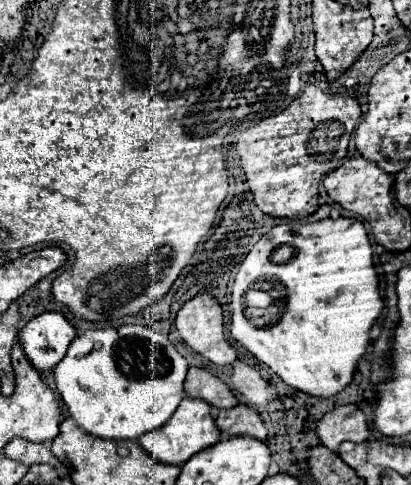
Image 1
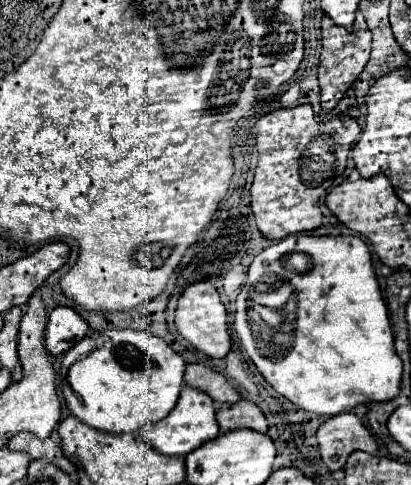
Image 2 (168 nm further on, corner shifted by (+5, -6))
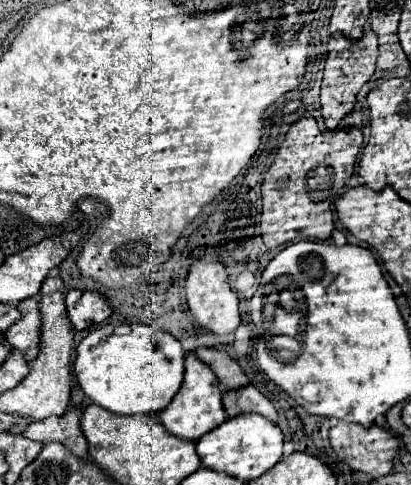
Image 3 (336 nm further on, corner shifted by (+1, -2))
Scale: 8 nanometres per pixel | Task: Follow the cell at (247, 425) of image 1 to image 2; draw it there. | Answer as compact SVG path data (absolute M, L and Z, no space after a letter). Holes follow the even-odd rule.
M239 400L235 404L219 406L217 422L219 422L221 432L229 432L237 428L249 428L261 434L267 432L267 422L265 422L263 412L249 400Z

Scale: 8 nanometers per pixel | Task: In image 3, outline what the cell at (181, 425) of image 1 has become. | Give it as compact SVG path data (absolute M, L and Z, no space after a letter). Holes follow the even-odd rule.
M195 352L187 354L185 380L183 380L179 392L175 394L175 398L161 412L161 420L163 420L163 426L171 434L175 434L179 438L187 438L187 440L199 440L203 434L211 432L213 428L217 428L219 424L223 424L227 420L227 412L221 404L219 380L215 378L215 372L205 362L199 362L199 358L195 358Z

